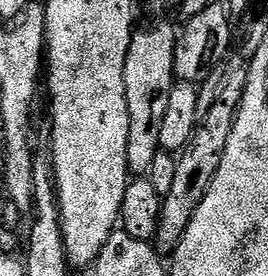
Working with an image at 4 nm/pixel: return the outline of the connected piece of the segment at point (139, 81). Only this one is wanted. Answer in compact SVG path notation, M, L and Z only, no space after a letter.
M168 21L157 25L137 28L130 39L130 51L126 51L126 63L122 71L122 83L126 83L126 107L130 111L130 139L126 143L126 163L129 174L147 175L154 163L154 155L162 152L159 131L170 91L178 78L174 67L176 54L177 26Z

